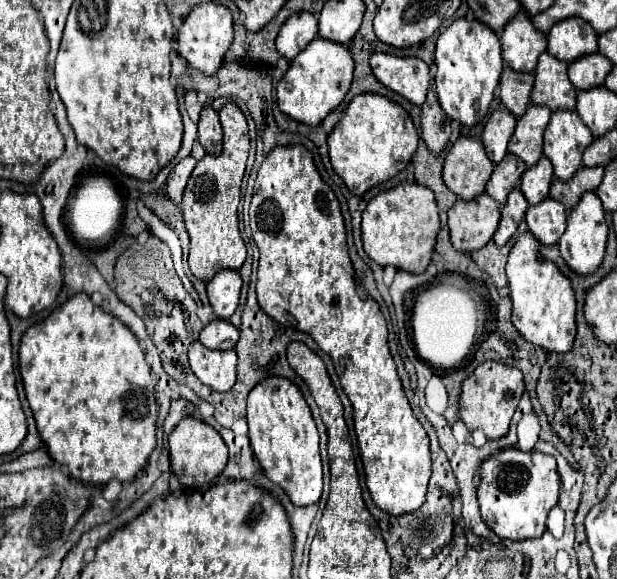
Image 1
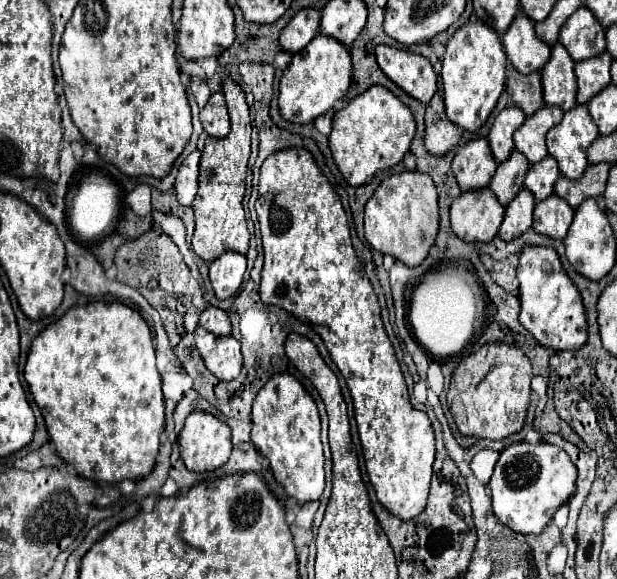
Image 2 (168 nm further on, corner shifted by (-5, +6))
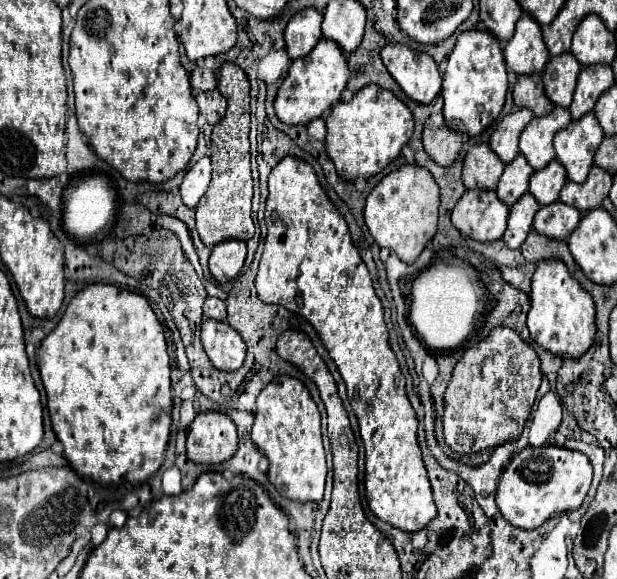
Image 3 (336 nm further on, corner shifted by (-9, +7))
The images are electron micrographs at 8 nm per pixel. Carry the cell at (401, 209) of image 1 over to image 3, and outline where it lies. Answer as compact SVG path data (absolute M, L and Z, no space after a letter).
M401 165L385 175L367 195L363 215L365 225L379 247L387 247L389 251L397 253L401 261L413 263L437 231L437 211L439 187L435 185L431 173L419 165Z

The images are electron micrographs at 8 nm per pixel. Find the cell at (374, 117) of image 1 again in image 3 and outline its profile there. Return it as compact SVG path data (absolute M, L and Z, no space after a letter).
M367 85L357 91L351 101L339 101L339 105L331 109L325 123L325 151L333 161L337 175L349 181L357 177L367 179L383 171L401 155L403 145L407 145L409 137L413 135L413 115L407 105L379 85Z

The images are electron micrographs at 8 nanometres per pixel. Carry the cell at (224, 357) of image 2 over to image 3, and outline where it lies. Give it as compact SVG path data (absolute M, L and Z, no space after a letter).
M205 319L201 325L201 343L211 363L221 371L239 369L245 361L245 341L227 321Z

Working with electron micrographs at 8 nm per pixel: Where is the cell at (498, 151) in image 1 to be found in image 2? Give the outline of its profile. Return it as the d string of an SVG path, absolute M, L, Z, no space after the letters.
M505 106L495 116L487 140L491 144L491 150L497 162L503 162L509 158L513 150L513 132L523 124L523 120L525 120L525 114L517 106Z

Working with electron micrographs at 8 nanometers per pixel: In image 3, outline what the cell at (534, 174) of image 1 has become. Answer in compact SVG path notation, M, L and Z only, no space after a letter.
M551 161L545 169L535 171L529 181L529 193L541 203L549 205L559 199L559 191L567 181L567 173L559 161Z

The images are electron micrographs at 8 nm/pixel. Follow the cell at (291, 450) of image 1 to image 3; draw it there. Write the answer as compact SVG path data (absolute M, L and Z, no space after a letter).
M279 375L257 397L257 413L251 429L253 443L269 459L267 477L273 487L291 501L321 503L325 489L325 451L321 441L321 415L307 387L289 375Z

